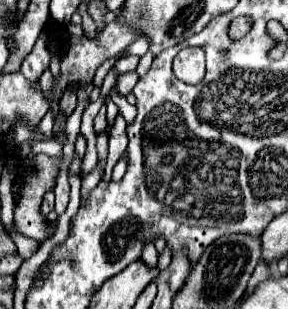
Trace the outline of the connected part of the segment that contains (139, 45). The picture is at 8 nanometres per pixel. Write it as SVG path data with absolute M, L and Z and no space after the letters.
M139 37L139 39L135 39L127 49L125 49L125 55L145 55L147 53L147 49L149 49L149 39L147 37Z

